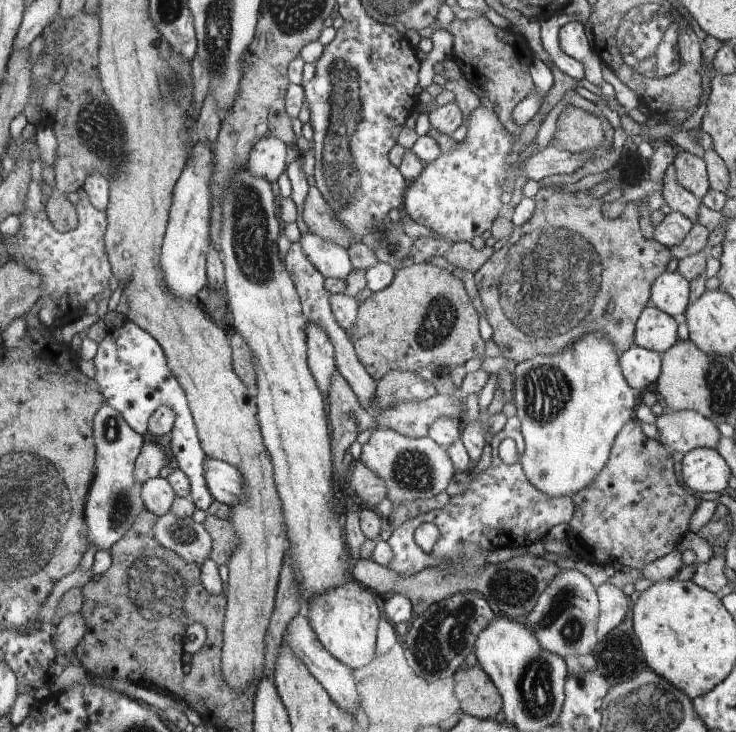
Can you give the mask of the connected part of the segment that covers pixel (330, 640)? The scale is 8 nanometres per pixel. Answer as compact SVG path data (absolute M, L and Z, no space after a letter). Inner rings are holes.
M355 580L341 585L324 595L315 597L309 604L308 618L320 642L342 664L351 670L361 669L376 656L376 624L380 610L376 596L362 588Z

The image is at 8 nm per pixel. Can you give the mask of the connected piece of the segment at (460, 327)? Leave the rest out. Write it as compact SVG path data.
M430 262L404 264L395 272L392 283L374 292L359 305L356 323L346 330L358 360L375 382L393 370L417 372L425 368L452 369L464 366L468 360L484 357L484 340L478 332L478 314L470 304L470 296L454 274L433 266Z

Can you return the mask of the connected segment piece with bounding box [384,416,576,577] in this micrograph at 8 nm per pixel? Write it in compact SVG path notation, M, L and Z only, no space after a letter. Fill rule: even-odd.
M510 416L502 431L494 435L492 464L486 471L476 474L465 491L450 496L450 502L444 508L412 516L410 520L406 520L404 524L394 529L394 532L384 537L394 554L386 566L388 569L402 577L412 577L429 567L442 566L448 562L454 564L462 558L466 544L480 548L483 553L497 548L527 548L539 541L546 542L548 532L552 528L571 522L576 511L572 497L547 496L530 484L520 461L516 464L502 462L497 447L505 438L516 441L518 455L520 459L522 458L525 452L525 438L522 437L521 421L518 416ZM424 523L434 524L441 532L433 551L428 554L414 541L415 530Z

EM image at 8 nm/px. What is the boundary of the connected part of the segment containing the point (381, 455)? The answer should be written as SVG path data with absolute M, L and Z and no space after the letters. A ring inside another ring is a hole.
M379 426L371 432L368 442L361 446L360 461L384 480L390 501L404 504L412 500L433 499L447 491L455 466L448 454L428 436L410 438L392 428Z

